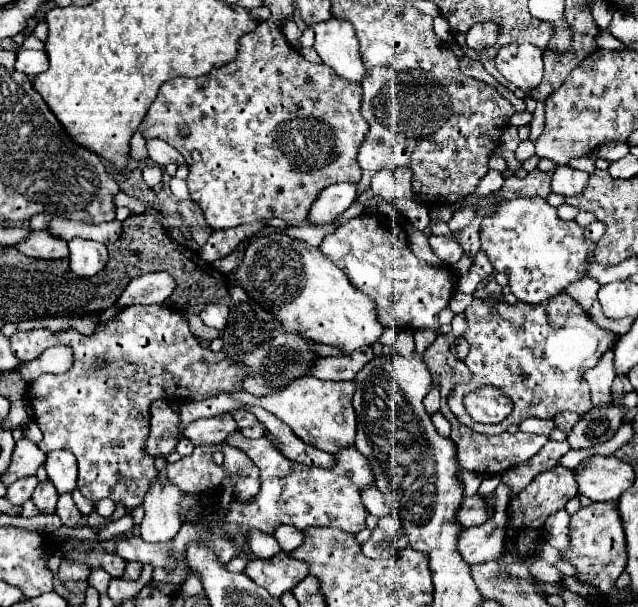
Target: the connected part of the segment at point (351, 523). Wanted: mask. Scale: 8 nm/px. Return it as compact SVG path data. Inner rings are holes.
M233 432L231 436L227 436L227 442L241 448L259 466L261 490L247 504L231 500L223 526L219 526L219 502L207 502L203 506L207 512L207 520L211 520L211 532L215 532L217 538L215 548L219 548L219 556L223 556L223 560L229 562L239 552L239 548L247 546L245 532L249 528L257 528L267 534L271 534L273 528L279 524L291 524L297 530L303 530L307 526L331 526L343 528L345 532L351 534L357 534L365 528L367 510L361 504L359 488L373 484L373 474L369 470L367 460L359 456L359 450L355 446L335 454L337 460L335 468L323 470L285 458L277 448L271 448L271 444L267 444L267 440L263 438L247 440L239 436L239 432ZM227 536L231 536L233 540L229 542Z

